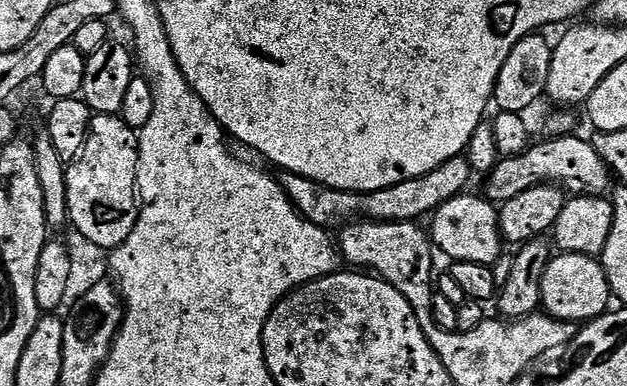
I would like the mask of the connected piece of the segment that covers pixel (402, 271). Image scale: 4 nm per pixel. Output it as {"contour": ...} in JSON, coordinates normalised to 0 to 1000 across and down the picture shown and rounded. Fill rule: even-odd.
{"contour":[[[566,573],[553,578],[544,591],[545,640],[542,630],[542,661],[547,674],[552,671],[560,694],[571,697],[579,681],[579,694],[592,697],[600,705],[601,720],[611,723],[614,733],[624,733],[646,775],[657,790],[657,801],[663,811],[663,832],[670,832],[670,852],[686,847],[686,837],[699,839],[689,801],[689,780],[692,777],[694,746],[686,746],[686,731],[694,720],[695,702],[673,702],[673,671],[695,671],[695,650],[689,637],[687,611],[683,606],[678,585],[668,583],[660,573],[646,578],[604,578],[601,573]]]}

